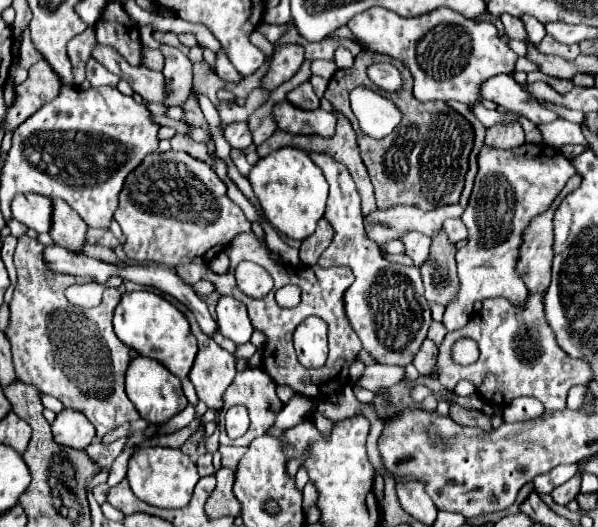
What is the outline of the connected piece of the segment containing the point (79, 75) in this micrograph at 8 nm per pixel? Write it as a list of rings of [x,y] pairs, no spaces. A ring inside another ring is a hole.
[[[88,27],[83,33],[77,35],[77,38],[73,38],[69,42],[69,58],[73,62],[75,86],[85,82],[85,64],[91,57],[95,42],[97,41],[93,27]]]

